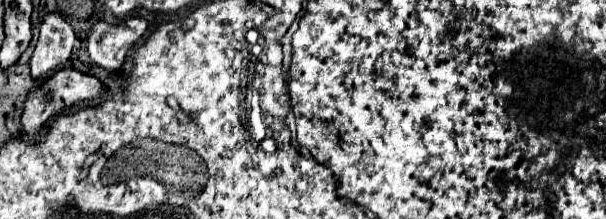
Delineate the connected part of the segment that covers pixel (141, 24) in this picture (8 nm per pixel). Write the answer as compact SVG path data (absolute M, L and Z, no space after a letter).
M131 17L119 25L111 25L107 21L97 21L87 39L87 51L93 63L107 71L117 71L131 45L143 37L147 31L147 21L141 17Z

